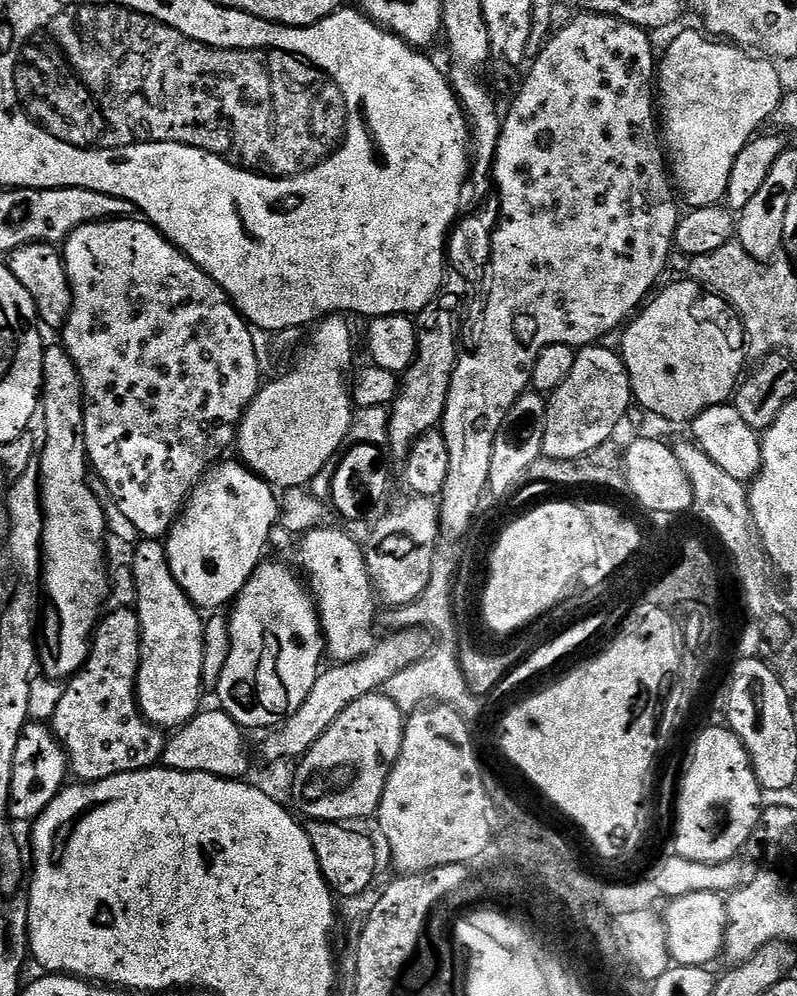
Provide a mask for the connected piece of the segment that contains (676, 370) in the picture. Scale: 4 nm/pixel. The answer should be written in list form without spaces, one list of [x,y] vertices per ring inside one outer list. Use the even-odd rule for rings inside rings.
[[[686,278],[684,282],[678,282],[664,289],[656,298],[655,296],[641,309],[641,312],[625,327],[625,334],[622,338],[620,353],[627,367],[628,377],[631,380],[632,395],[635,403],[639,404],[648,412],[676,424],[690,424],[696,419],[698,414],[714,405],[727,403],[739,387],[744,371],[744,360],[748,358],[746,341],[744,339],[744,325],[740,317],[723,296],[704,288],[696,281]]]

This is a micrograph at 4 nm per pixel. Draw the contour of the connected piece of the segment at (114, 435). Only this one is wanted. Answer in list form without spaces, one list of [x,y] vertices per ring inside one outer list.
[[[143,218],[127,220],[103,220],[93,224],[83,224],[74,230],[62,245],[62,255],[68,284],[72,288],[72,310],[68,321],[64,324],[63,351],[70,354],[74,366],[78,366],[78,374],[84,387],[84,437],[88,451],[88,463],[91,471],[100,475],[102,483],[108,487],[113,496],[115,506],[130,518],[136,530],[144,538],[164,538],[172,531],[180,518],[189,496],[203,480],[213,464],[225,455],[228,447],[238,440],[240,424],[247,414],[252,400],[262,387],[262,371],[259,360],[255,356],[254,342],[251,341],[251,327],[240,311],[232,305],[232,300],[203,272],[185,252],[173,246],[154,225]]]

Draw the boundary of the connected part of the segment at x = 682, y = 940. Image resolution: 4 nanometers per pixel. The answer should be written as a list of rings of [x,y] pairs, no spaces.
[[[703,892],[702,894],[686,894],[682,898],[671,901],[668,909],[662,912],[666,926],[668,949],[676,964],[686,966],[712,966],[721,959],[724,951],[724,932],[728,928],[728,910],[726,900],[719,892]]]

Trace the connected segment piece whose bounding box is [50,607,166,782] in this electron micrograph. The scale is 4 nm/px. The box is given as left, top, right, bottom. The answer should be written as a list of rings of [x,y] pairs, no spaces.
[[[131,607],[120,608],[117,612],[112,612],[103,617],[99,621],[98,627],[94,633],[94,641],[92,650],[88,653],[88,660],[81,666],[79,672],[71,677],[63,685],[64,693],[60,696],[60,701],[56,704],[56,709],[52,712],[52,720],[50,719],[50,727],[56,733],[56,739],[64,746],[64,751],[68,753],[68,766],[71,775],[80,782],[91,782],[94,780],[105,780],[111,776],[117,776],[123,772],[140,772],[143,768],[155,768],[164,759],[164,748],[166,745],[166,732],[163,728],[158,728],[156,725],[146,719],[143,712],[140,711],[140,701],[136,699],[136,679],[140,670],[140,619],[136,616],[135,611]]]

